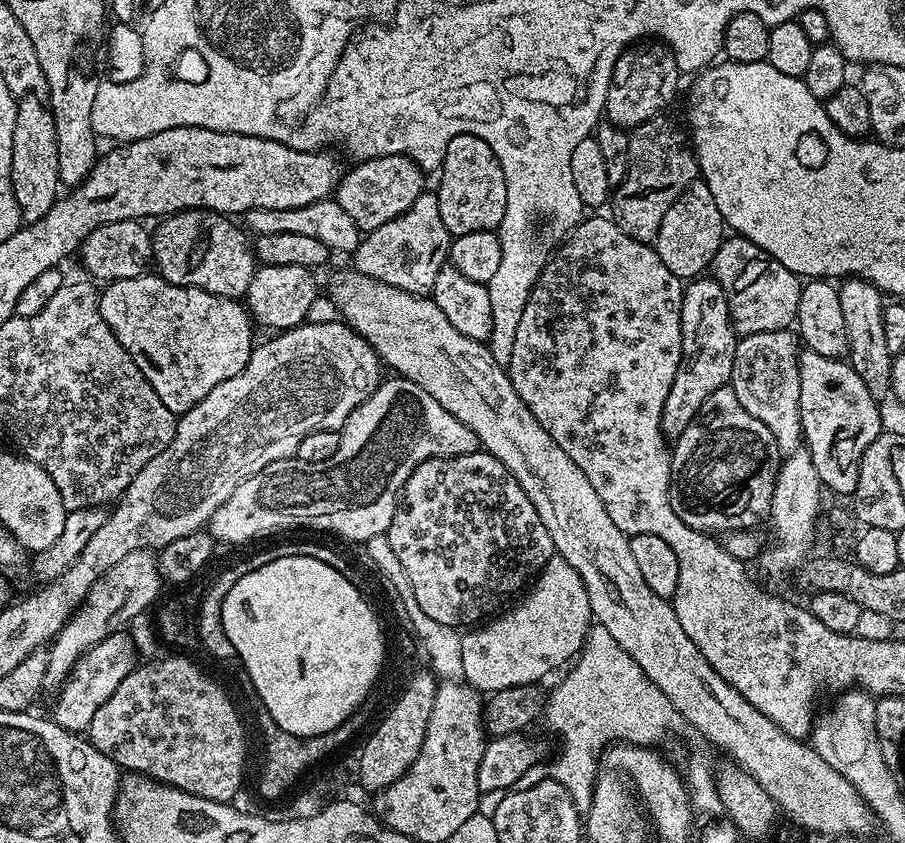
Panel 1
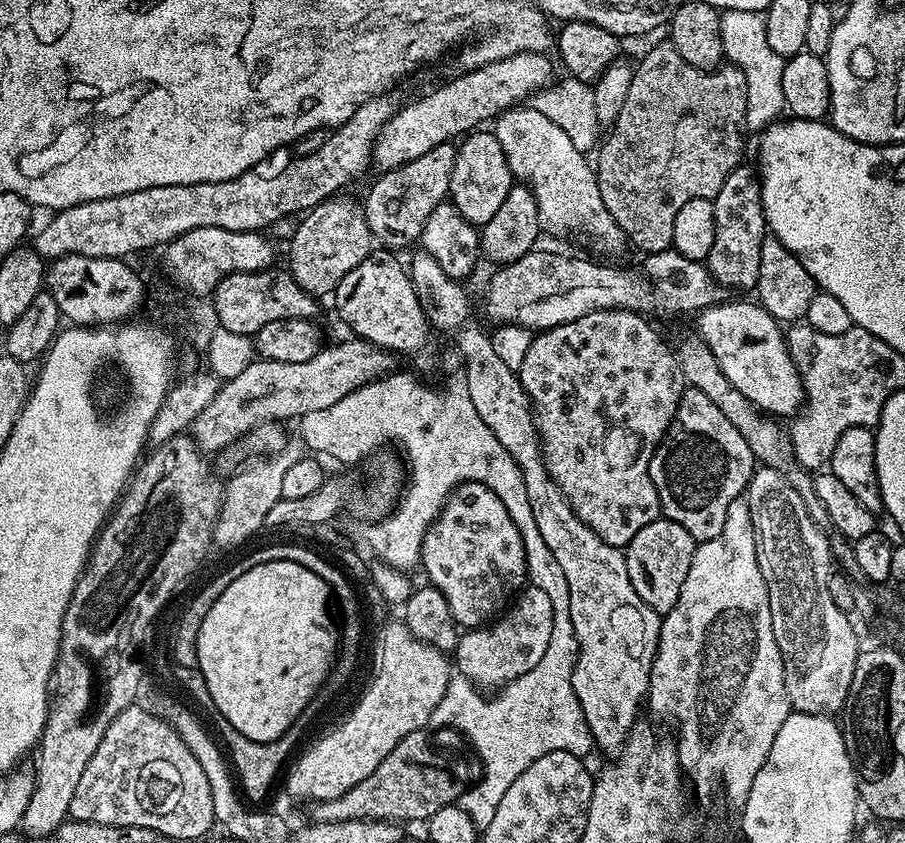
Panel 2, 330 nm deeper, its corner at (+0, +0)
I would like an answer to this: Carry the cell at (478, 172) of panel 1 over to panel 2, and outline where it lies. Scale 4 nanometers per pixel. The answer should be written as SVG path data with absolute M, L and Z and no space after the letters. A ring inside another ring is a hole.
M473 130L459 141L454 158L454 170L450 174L448 196L450 202L462 214L466 222L482 226L494 218L494 213L506 202L506 194L514 187L514 177L502 154L495 131Z

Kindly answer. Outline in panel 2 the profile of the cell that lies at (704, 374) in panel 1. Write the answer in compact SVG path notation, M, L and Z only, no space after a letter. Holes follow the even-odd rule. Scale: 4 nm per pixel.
M747 162L741 163L722 182L714 206L714 246L706 261L708 273L721 289L755 289L758 282L758 262L762 254L762 242L766 235L764 207L760 201L760 177L757 169Z

